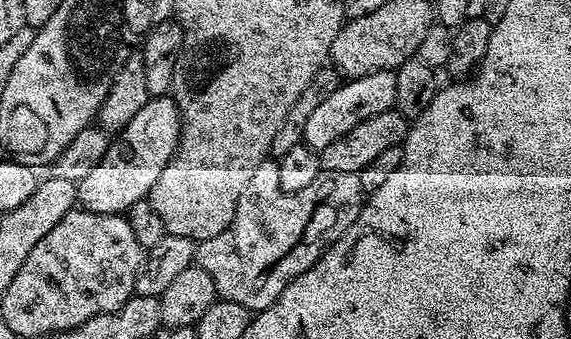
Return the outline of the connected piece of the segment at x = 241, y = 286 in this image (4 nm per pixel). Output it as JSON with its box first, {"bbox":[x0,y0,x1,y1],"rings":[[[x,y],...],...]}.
{"bbox":[196,157,364,313],"rings":[[[268,157],[260,169],[252,173],[248,185],[244,185],[244,193],[240,193],[240,201],[228,229],[197,244],[196,266],[212,277],[212,285],[216,285],[221,298],[236,301],[236,305],[244,305],[251,313],[263,311],[272,305],[272,301],[276,301],[276,297],[280,297],[280,293],[284,293],[292,280],[300,277],[300,273],[316,265],[316,261],[344,234],[348,225],[356,221],[363,202],[364,192],[358,174],[331,171],[319,174],[318,179],[308,185],[308,189],[300,189],[300,193],[288,195],[280,189],[277,162]]]}

